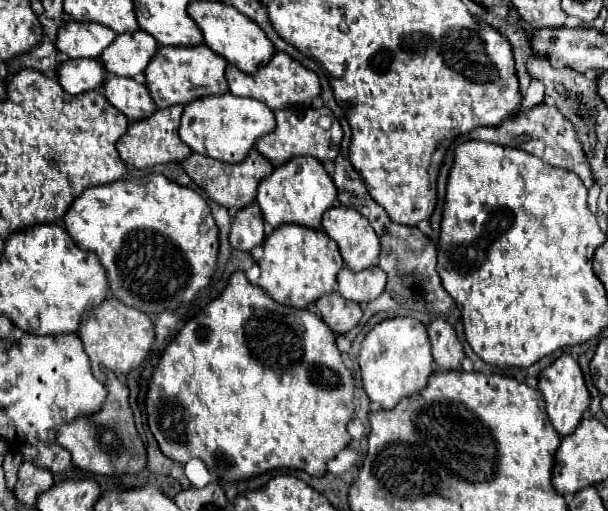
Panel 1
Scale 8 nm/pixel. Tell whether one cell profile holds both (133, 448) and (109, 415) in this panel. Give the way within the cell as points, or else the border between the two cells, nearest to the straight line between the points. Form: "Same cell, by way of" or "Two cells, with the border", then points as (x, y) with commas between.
Same cell, by way of (121, 432)

